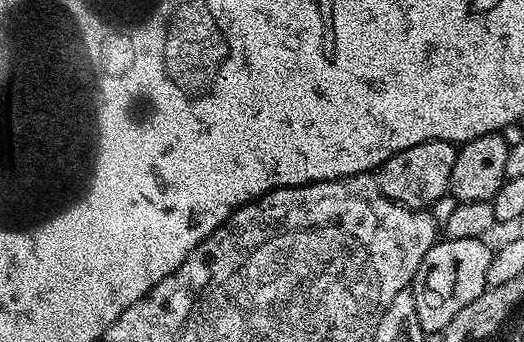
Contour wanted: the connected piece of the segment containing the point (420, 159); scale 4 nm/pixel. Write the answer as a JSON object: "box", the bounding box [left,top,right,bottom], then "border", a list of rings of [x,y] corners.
{"box":[375,140,457,210],"border":[[[442,140],[414,144],[414,148],[406,148],[390,156],[390,160],[380,165],[375,175],[376,183],[386,197],[398,204],[408,206],[411,210],[432,208],[440,197],[448,194],[450,172],[454,172],[456,152],[457,147],[453,143]]]}

